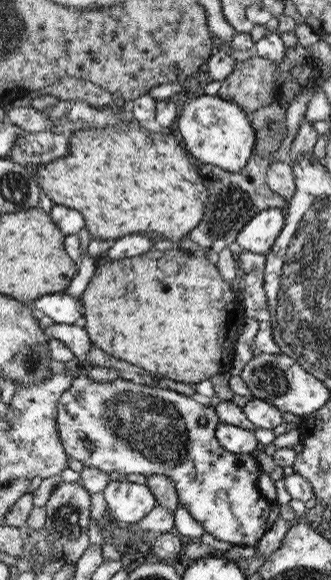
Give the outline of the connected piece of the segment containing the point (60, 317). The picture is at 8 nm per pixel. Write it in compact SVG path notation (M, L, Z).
M64 293L49 294L33 300L29 306L47 315L54 323L78 324L82 323L80 300L75 300Z

